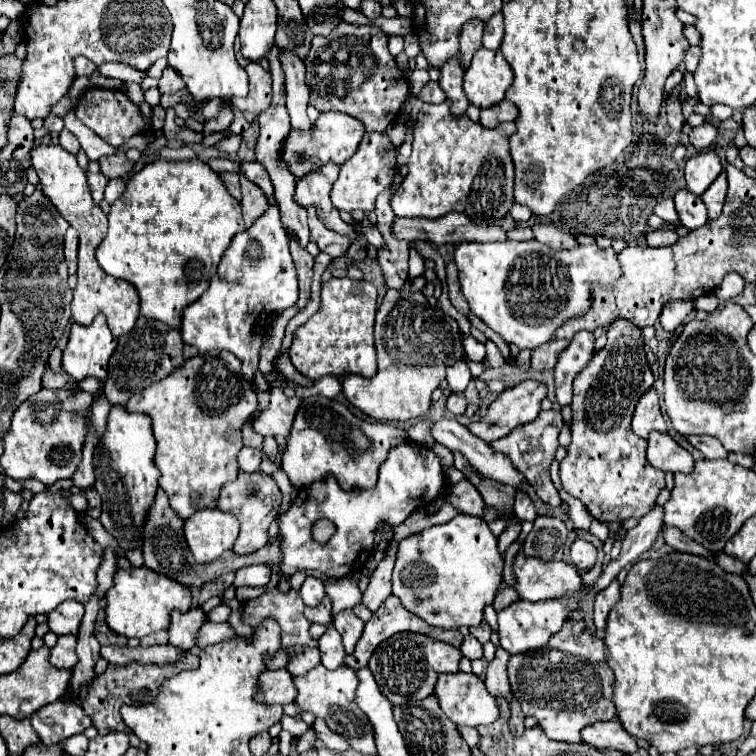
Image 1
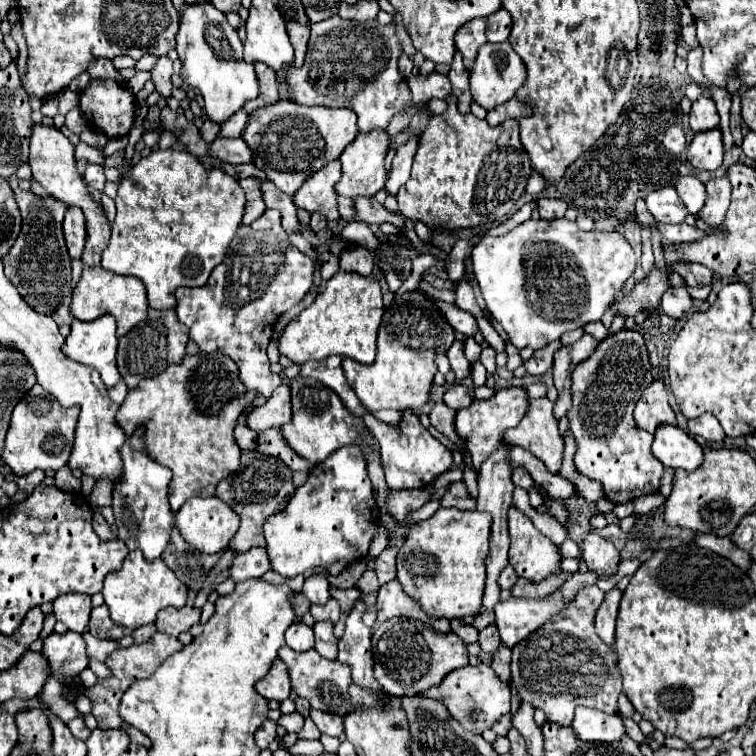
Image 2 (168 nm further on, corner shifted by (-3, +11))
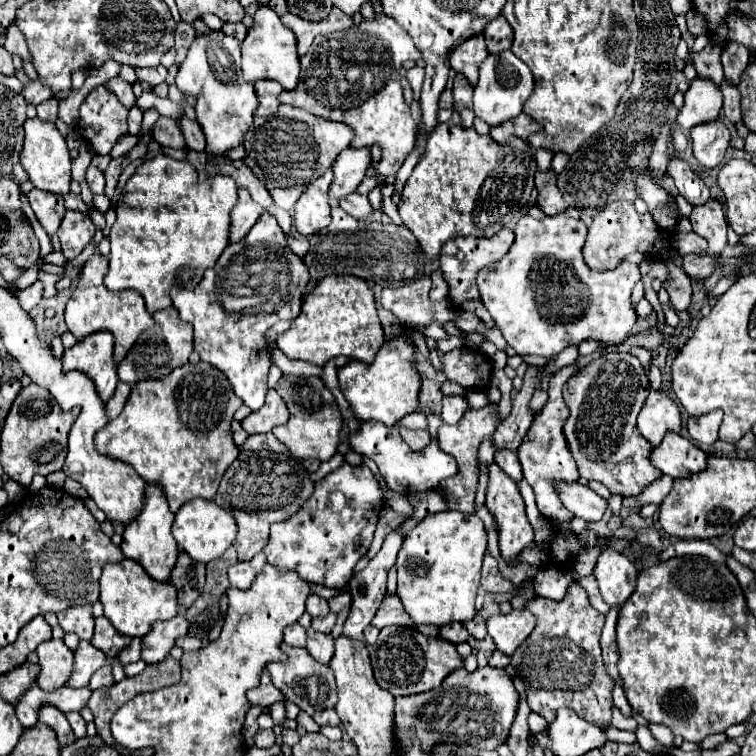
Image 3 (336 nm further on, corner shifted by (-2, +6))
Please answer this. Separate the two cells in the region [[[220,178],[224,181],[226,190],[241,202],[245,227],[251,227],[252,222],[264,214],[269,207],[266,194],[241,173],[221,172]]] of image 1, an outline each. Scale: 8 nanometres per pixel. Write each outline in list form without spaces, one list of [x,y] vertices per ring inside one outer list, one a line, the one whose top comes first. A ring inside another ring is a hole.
[[[221,172],[220,178],[224,181],[226,190],[234,196],[239,202],[242,201],[242,188],[239,183],[239,174],[230,172]]]
[[[239,173],[239,183],[242,188],[241,211],[245,227],[252,226],[252,222],[264,214],[268,207],[268,199],[266,194],[255,183]]]

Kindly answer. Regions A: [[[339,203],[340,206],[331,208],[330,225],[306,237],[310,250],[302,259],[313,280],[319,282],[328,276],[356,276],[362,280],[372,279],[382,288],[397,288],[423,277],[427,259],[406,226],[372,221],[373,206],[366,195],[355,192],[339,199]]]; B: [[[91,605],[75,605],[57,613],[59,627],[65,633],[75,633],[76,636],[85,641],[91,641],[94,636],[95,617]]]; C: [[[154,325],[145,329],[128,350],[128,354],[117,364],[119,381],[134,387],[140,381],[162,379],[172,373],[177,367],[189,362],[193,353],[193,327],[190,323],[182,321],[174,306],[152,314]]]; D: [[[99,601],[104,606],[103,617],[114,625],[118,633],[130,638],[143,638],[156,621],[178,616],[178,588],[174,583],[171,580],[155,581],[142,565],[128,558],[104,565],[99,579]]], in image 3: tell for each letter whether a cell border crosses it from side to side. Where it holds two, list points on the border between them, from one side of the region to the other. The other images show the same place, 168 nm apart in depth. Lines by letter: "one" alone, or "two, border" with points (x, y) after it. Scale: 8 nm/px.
A: two, border (338, 206), (357, 220), (370, 220)
B: one
C: one
D: one

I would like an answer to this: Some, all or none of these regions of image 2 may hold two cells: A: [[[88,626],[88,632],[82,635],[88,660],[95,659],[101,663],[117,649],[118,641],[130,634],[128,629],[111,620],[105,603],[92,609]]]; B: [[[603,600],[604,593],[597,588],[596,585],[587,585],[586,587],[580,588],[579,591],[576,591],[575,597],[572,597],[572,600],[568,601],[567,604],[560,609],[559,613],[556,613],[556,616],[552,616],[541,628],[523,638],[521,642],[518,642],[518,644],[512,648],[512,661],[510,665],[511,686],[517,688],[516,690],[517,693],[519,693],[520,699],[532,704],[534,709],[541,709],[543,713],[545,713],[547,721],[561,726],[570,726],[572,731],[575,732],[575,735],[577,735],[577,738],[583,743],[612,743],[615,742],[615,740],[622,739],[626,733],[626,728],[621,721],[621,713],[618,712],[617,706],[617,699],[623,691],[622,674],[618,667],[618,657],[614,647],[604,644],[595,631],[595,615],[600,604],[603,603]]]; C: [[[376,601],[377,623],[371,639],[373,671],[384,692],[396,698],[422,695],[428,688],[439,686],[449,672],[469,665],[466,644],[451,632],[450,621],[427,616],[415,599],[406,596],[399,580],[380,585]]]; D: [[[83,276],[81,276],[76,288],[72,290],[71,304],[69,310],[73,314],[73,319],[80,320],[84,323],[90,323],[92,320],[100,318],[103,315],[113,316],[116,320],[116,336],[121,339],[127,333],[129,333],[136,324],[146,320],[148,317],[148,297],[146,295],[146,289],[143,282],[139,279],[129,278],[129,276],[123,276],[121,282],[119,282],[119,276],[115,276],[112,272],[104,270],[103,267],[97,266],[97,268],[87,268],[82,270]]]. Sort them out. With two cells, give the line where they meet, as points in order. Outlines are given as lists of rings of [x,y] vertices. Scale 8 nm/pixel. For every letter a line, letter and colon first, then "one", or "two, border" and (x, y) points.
A: two, border (88, 633), (96, 638), (117, 641)
B: two, border (618, 713), (607, 713), (596, 708), (579, 705), (573, 711), (571, 726)
C: two, border (376, 625), (393, 616), (405, 616), (419, 619), (439, 632), (450, 631)
D: one

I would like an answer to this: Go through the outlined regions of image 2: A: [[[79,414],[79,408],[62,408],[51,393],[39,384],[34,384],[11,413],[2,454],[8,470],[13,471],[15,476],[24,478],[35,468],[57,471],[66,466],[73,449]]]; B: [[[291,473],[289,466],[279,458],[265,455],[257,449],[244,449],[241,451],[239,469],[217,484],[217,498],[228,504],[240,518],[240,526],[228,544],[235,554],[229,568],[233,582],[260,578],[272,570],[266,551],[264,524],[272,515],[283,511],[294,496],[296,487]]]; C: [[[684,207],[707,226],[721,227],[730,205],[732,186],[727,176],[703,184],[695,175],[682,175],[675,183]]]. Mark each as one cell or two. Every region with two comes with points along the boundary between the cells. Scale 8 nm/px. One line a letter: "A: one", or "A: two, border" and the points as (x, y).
A: one
B: two, border (265, 547), (254, 546), (235, 554)
C: two, border (706, 185), (705, 200), (697, 214)

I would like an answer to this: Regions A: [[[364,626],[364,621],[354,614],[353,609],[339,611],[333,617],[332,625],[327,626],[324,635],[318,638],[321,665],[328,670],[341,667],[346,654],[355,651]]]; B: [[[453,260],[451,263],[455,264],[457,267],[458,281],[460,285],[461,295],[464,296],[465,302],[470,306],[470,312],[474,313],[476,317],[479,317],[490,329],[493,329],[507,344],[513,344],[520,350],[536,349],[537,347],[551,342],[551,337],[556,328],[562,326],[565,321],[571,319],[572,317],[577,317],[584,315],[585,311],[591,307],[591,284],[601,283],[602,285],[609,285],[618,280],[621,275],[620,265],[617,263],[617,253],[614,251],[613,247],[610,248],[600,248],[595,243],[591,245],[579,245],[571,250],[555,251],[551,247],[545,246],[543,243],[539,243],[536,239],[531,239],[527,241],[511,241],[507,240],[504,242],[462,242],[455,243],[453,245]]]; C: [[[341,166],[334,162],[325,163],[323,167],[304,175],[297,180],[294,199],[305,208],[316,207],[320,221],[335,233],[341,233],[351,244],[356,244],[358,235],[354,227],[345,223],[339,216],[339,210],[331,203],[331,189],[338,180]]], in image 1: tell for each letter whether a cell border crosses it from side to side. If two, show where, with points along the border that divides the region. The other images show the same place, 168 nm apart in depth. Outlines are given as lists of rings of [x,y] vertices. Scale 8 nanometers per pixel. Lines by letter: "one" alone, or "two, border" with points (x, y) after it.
A: two, border (332, 624), (340, 636), (343, 649), (347, 653)
B: one
C: one

